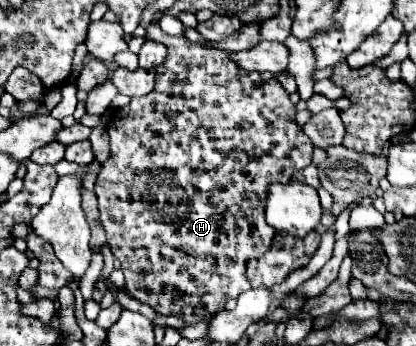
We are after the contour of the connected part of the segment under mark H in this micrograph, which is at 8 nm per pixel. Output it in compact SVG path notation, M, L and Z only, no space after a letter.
M154 24L146 28L146 38L162 40L162 44L168 48L168 58L164 60L164 64L156 68L156 88L146 96L132 98L128 106L118 108L114 116L108 120L106 130L110 134L110 158L104 162L102 172L98 174L94 192L98 196L100 222L106 230L108 244L114 256L120 260L122 264L120 268L126 276L126 292L138 302L152 306L156 312L164 316L180 316L186 324L196 324L200 320L210 318L220 308L224 308L226 300L236 298L238 294L242 294L242 290L250 288L250 282L246 278L246 262L264 255L276 234L275 230L264 220L268 184L276 184L276 182L288 184L294 172L310 166L314 144L310 142L310 138L306 138L302 126L298 126L296 106L290 102L288 92L282 88L278 80L264 82L260 80L258 72L246 72L238 68L238 64L230 58L230 52L194 44L186 40L184 36L168 36Z

